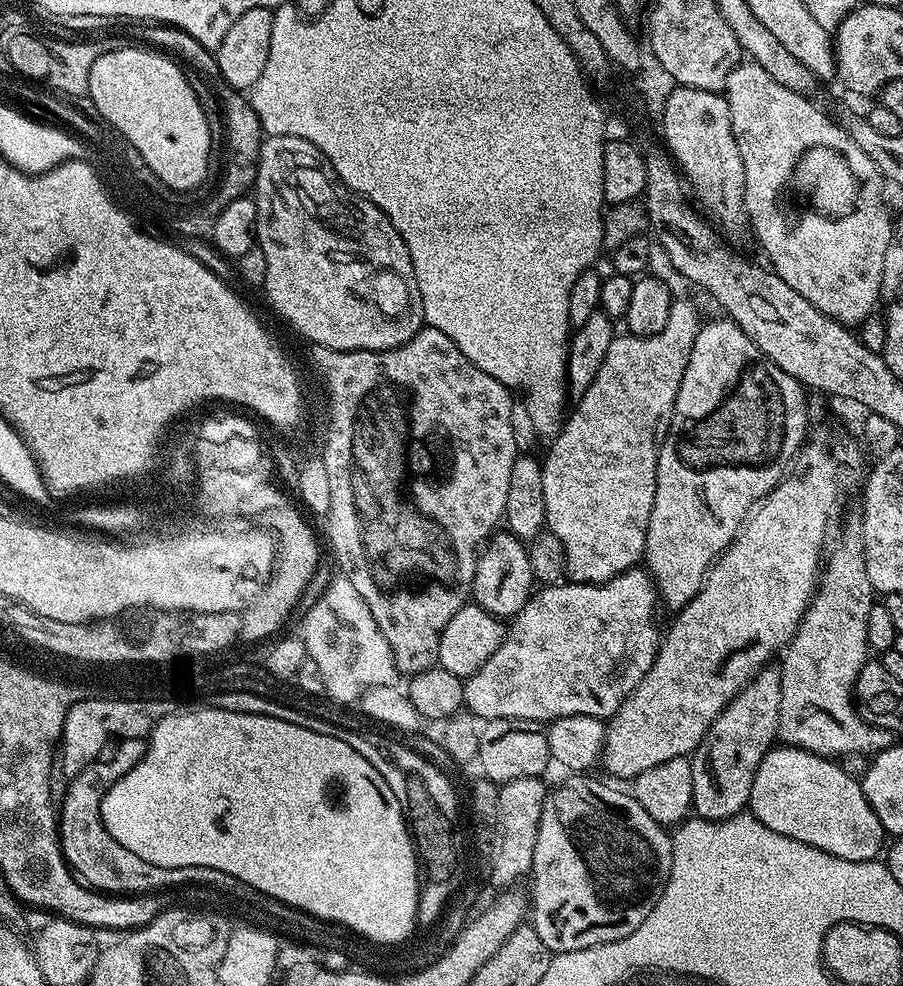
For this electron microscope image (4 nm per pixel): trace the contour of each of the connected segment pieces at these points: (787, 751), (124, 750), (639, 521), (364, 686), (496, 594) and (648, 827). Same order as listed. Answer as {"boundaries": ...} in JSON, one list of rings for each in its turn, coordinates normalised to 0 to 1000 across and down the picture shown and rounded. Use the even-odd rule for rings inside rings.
{"boundaries":[[[[856,757],[850,760],[835,785],[835,797],[831,801],[828,814],[833,827],[839,830],[839,834],[844,834],[844,838],[853,838],[857,846],[870,846],[870,850],[893,854],[893,858],[924,866],[924,870],[937,870],[941,874],[969,872],[981,856],[979,839],[972,826],[968,826],[953,792],[937,785],[925,770],[903,767],[887,759]]],[[[156,748],[133,751],[123,760],[123,763],[125,763],[121,771],[112,769],[106,774],[92,779],[86,786],[79,788],[78,794],[80,796],[76,797],[75,804],[71,807],[71,816],[65,816],[64,819],[66,862],[71,865],[71,871],[74,872],[75,879],[92,896],[116,907],[173,907],[178,904],[176,901],[195,903],[195,890],[202,890],[202,886],[195,886],[195,880],[171,878],[166,874],[144,866],[144,862],[136,860],[121,844],[116,843],[115,833],[111,831],[111,814],[115,812],[115,804],[120,802],[126,792],[134,791],[159,768],[161,758],[161,752]]],[[[745,303],[742,310],[742,327],[729,339],[723,341],[702,341],[699,339],[684,339],[680,347],[676,347],[676,355],[671,355],[671,367],[667,375],[653,387],[653,391],[646,402],[637,407],[638,415],[628,419],[620,438],[610,447],[607,454],[607,463],[601,463],[602,480],[600,481],[600,501],[605,509],[605,535],[618,546],[622,546],[622,554],[627,554],[627,566],[629,567],[629,584],[639,592],[669,592],[676,586],[688,584],[705,575],[713,567],[713,555],[715,554],[715,542],[720,529],[720,517],[724,513],[724,501],[726,500],[726,474],[729,473],[729,460],[731,451],[740,441],[744,432],[746,412],[751,404],[751,396],[755,391],[755,379],[760,379],[760,371],[764,367],[764,359],[769,351],[769,343],[775,338],[777,324],[771,308],[766,304]]],[[[379,582],[373,583],[373,588],[351,606],[350,614],[338,623],[334,648],[341,660],[341,668],[350,672],[352,680],[357,680],[357,692],[362,709],[373,710],[377,714],[393,715],[410,696],[440,693],[436,663],[419,631],[414,629],[414,623],[410,621],[410,615],[405,615],[396,598],[392,598],[392,594]]],[[[561,538],[546,540],[527,566],[522,608],[545,625],[566,627],[574,624],[590,602],[591,589],[581,549]]],[[[633,785],[628,788],[616,800],[608,802],[602,809],[600,830],[596,834],[596,854],[591,854],[591,874],[587,885],[589,905],[587,904],[587,939],[605,955],[612,968],[630,966],[631,963],[649,963],[653,959],[667,959],[671,955],[680,955],[684,951],[693,951],[715,935],[715,927],[724,923],[738,895],[742,890],[744,877],[744,848],[739,844],[736,837],[730,836],[711,819],[702,806],[690,803],[687,799],[677,799],[664,791],[659,791],[656,785]]]]}

